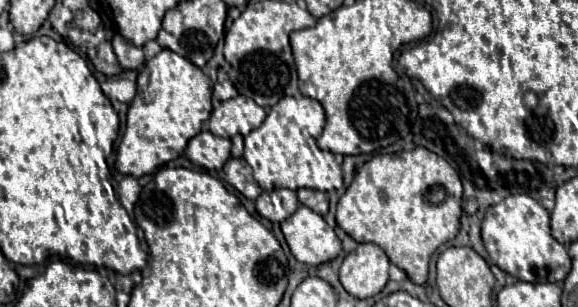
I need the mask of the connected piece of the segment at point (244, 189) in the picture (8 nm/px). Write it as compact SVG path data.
M230 158L224 164L224 180L248 200L256 200L262 192L260 186L252 180L252 168L248 168L248 162L242 158Z

